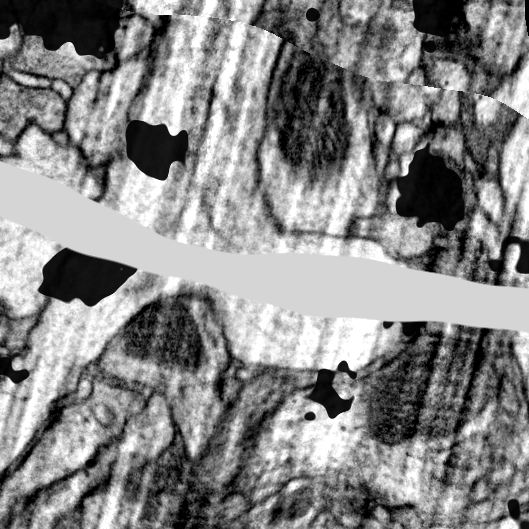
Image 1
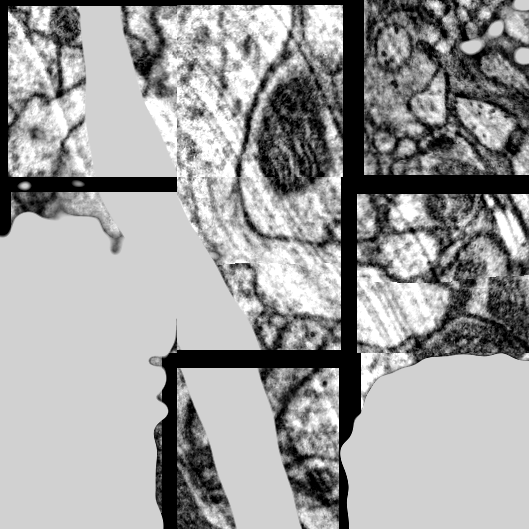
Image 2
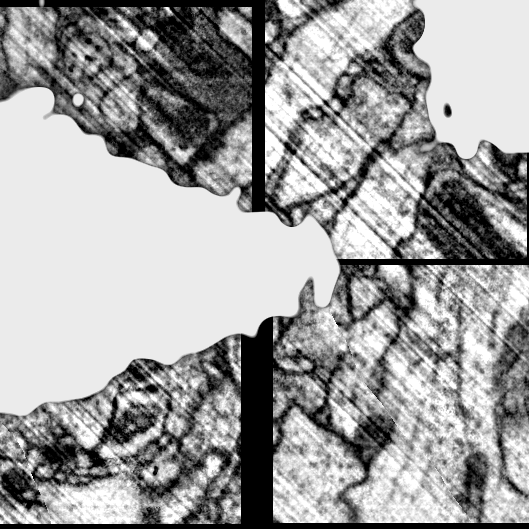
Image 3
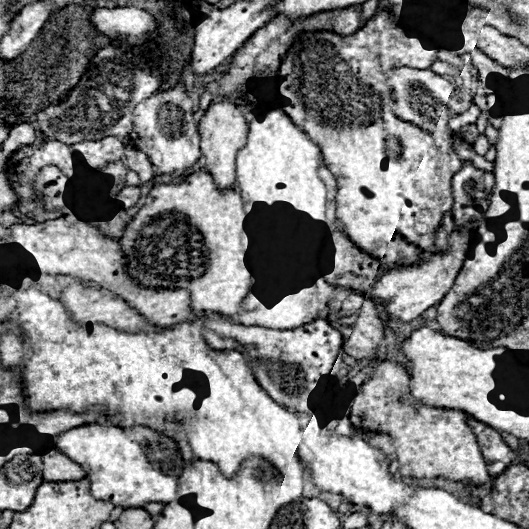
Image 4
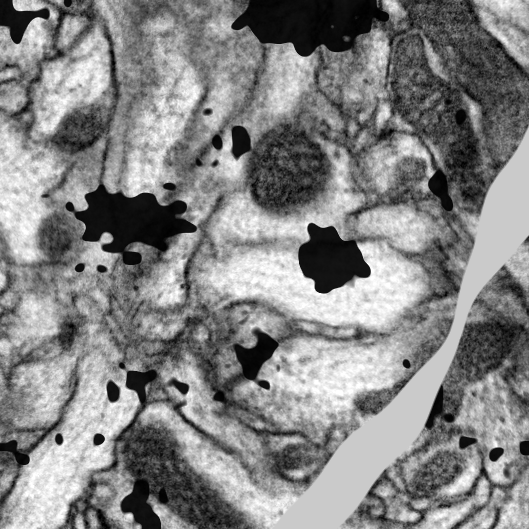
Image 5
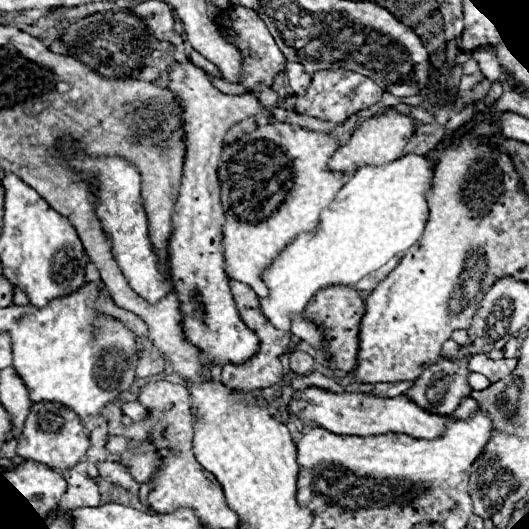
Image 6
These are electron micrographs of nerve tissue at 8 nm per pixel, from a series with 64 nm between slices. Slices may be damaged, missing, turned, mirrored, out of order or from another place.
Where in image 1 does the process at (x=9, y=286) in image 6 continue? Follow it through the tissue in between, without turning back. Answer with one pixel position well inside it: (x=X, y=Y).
(x=10, y=109)

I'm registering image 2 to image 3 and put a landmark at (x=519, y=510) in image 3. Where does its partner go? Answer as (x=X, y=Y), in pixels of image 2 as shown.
(x=256, y=254)

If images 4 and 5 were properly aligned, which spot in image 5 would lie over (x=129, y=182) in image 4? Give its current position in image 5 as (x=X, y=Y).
(x=350, y=127)

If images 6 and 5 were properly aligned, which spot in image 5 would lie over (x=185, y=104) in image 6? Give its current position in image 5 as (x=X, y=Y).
(x=282, y=71)

